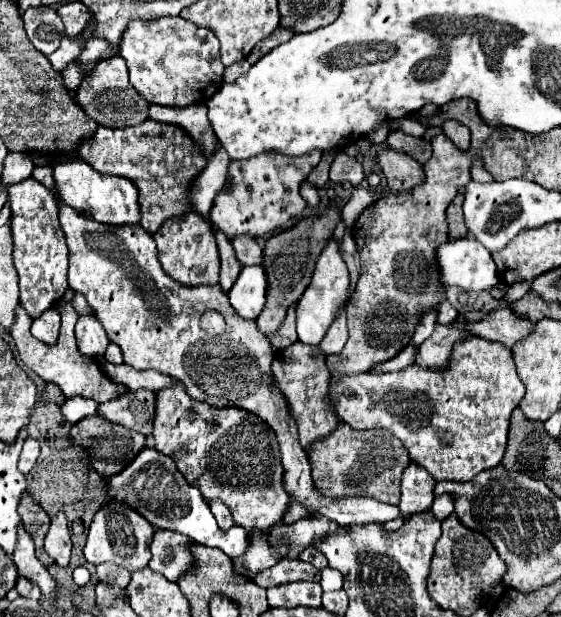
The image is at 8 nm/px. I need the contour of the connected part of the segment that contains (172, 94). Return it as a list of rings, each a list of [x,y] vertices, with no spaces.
[[[160,18],[160,22],[132,22],[120,48],[128,62],[130,84],[150,104],[184,108],[196,102],[208,102],[222,86],[224,64],[220,62],[220,42],[206,30],[184,18]]]

